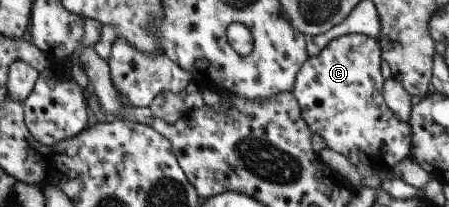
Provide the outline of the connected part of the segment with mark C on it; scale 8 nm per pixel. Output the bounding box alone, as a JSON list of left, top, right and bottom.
[292,34,411,171]

